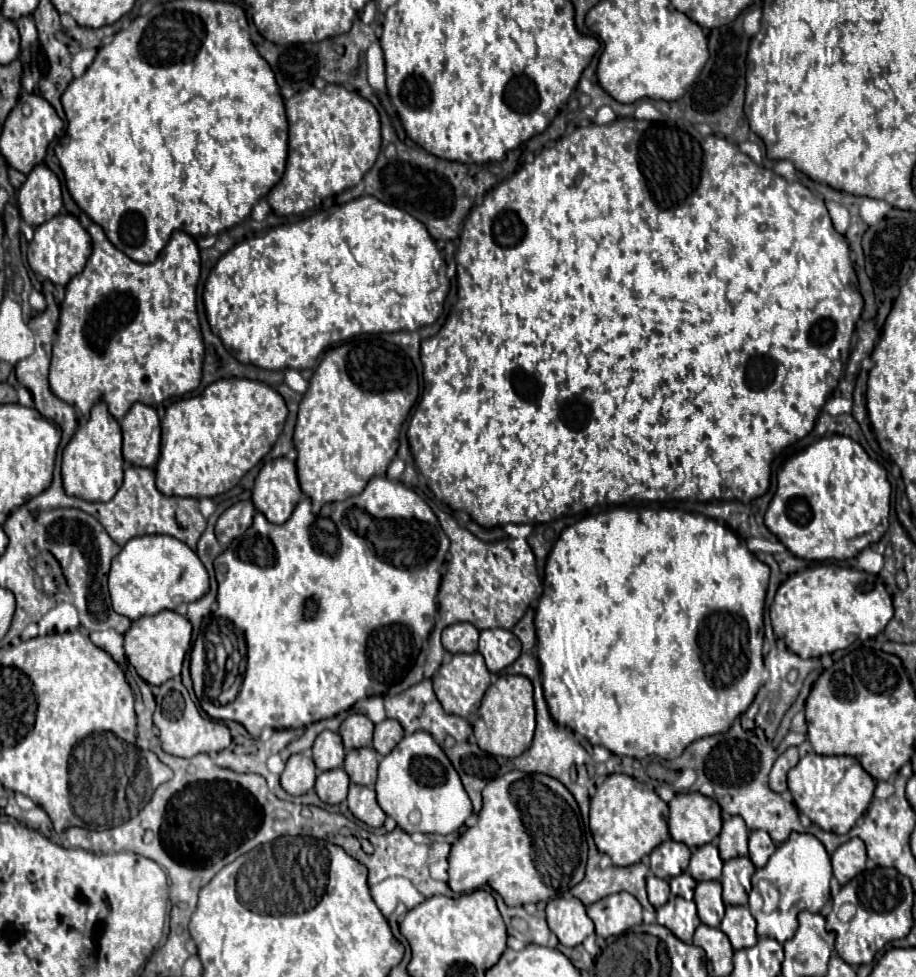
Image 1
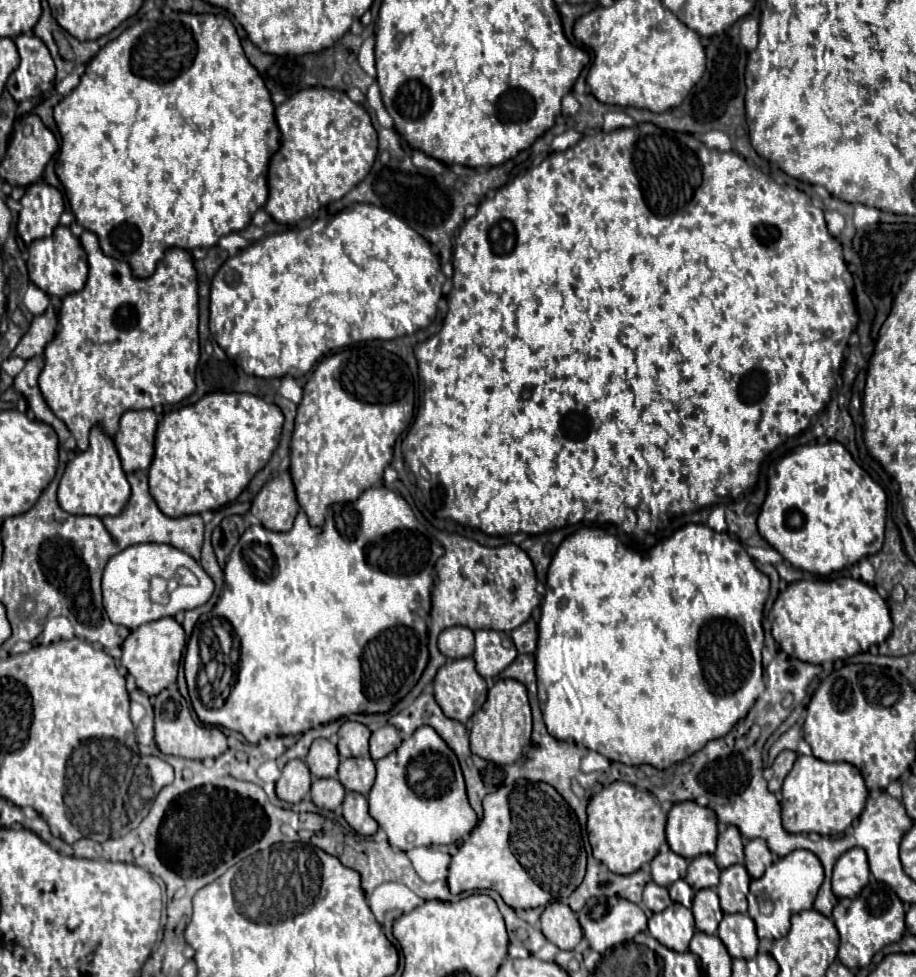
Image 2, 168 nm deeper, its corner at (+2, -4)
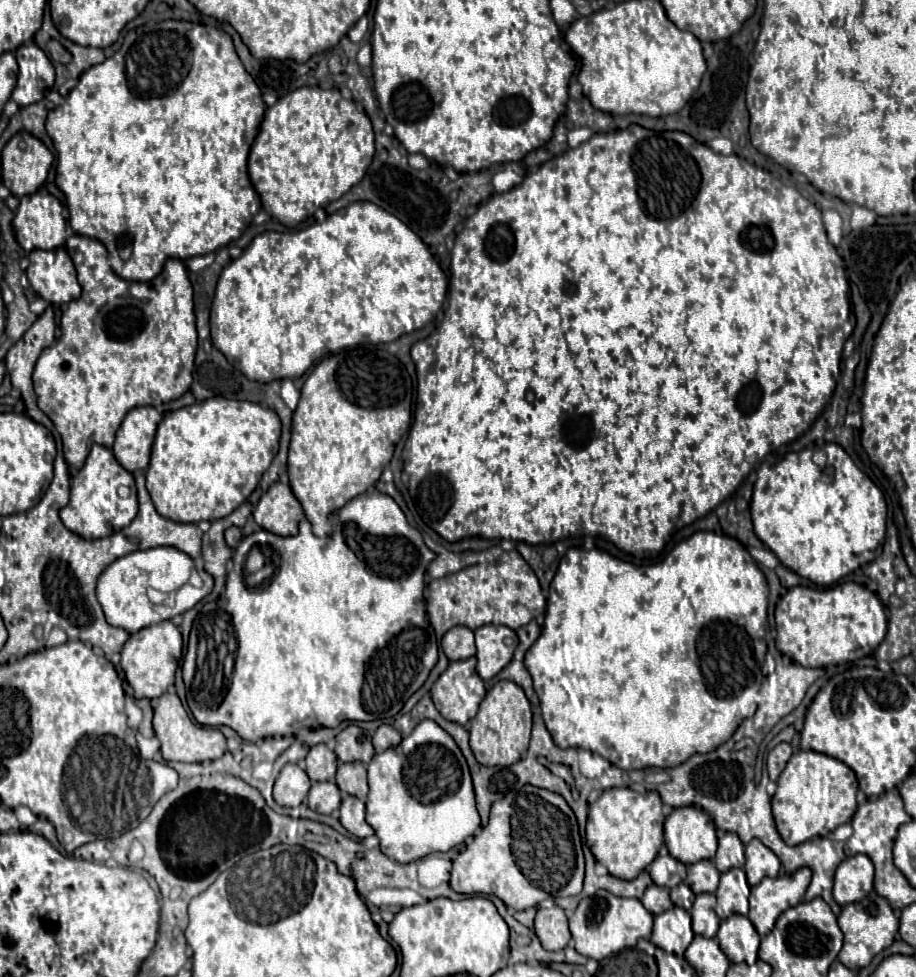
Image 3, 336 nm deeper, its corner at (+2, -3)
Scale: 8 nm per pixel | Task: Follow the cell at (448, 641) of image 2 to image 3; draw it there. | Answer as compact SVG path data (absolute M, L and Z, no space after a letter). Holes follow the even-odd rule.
M453 627L445 633L441 647L449 661L463 661L475 655L473 631L469 627Z

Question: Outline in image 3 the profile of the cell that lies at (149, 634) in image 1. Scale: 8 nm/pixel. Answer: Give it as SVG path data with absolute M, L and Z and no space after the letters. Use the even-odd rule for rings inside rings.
M171 621L149 625L127 639L121 651L121 667L125 671L127 683L135 691L135 699L141 699L141 697L157 699L173 685L175 671L181 661L181 651L183 651L181 633Z

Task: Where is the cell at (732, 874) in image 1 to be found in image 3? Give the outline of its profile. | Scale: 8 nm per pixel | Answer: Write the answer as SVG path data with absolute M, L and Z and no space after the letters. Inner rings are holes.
M729 869L721 875L717 889L717 911L721 919L727 919L735 913L747 915L749 911L749 883L743 869Z

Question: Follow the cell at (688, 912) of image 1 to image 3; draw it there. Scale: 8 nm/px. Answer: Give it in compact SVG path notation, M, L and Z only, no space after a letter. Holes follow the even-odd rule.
M673 907L661 915L655 915L651 941L659 949L665 949L667 953L681 957L689 943L693 941L693 937L695 933L691 929L691 917L685 909Z

